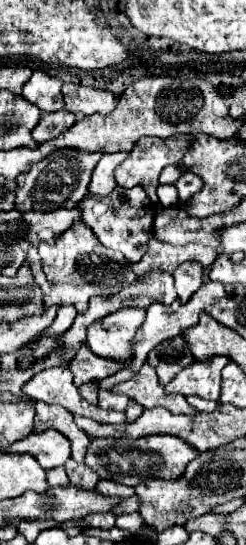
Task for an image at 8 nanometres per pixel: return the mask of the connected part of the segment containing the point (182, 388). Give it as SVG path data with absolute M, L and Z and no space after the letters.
M213 356L209 360L195 360L187 368L183 368L169 384L165 384L165 392L183 394L183 396L199 396L205 400L219 400L221 394L221 370L229 358Z

